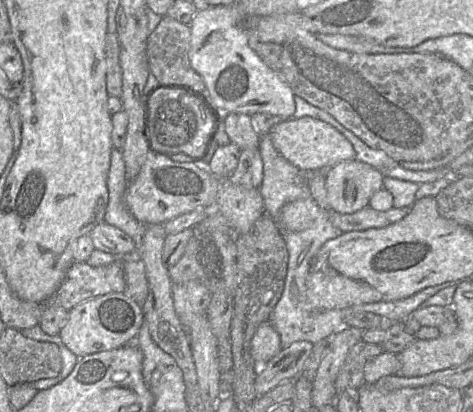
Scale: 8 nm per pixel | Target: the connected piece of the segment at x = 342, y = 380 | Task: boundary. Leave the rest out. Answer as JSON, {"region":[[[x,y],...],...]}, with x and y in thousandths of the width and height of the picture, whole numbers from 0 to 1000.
{"region":[[[763,825],[753,833],[732,864],[708,920],[706,939],[712,956],[729,947],[751,951],[770,934],[774,930],[767,905],[772,883],[810,854],[805,840],[778,835]]]}

